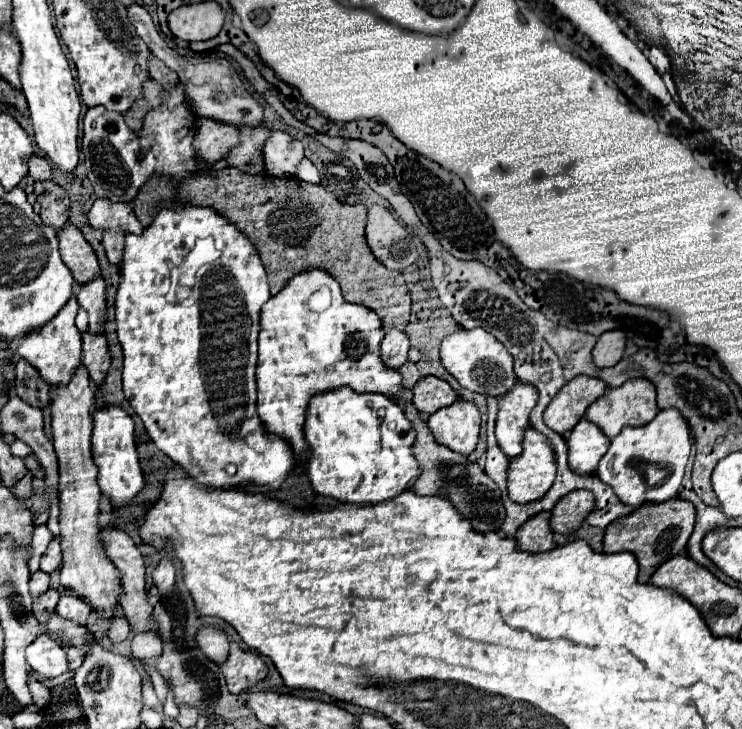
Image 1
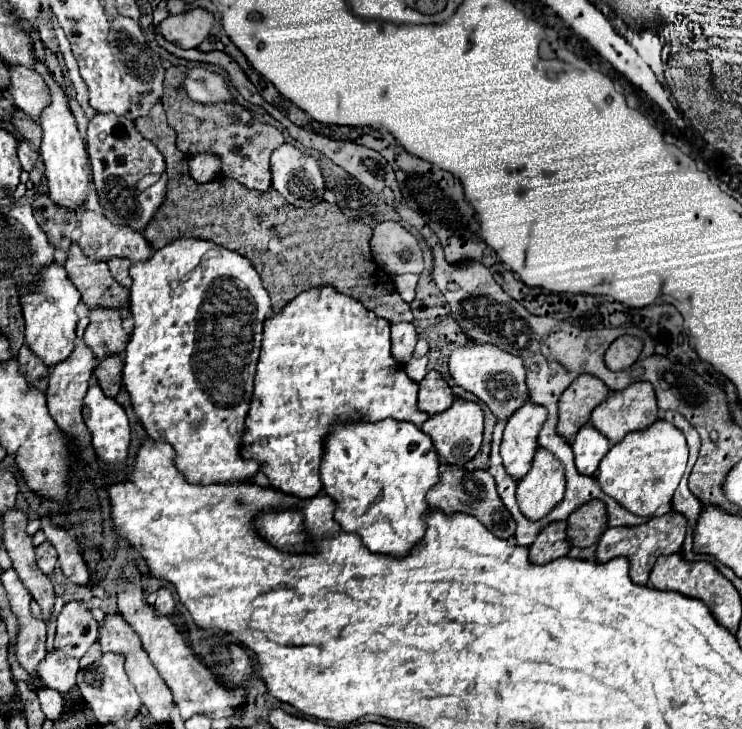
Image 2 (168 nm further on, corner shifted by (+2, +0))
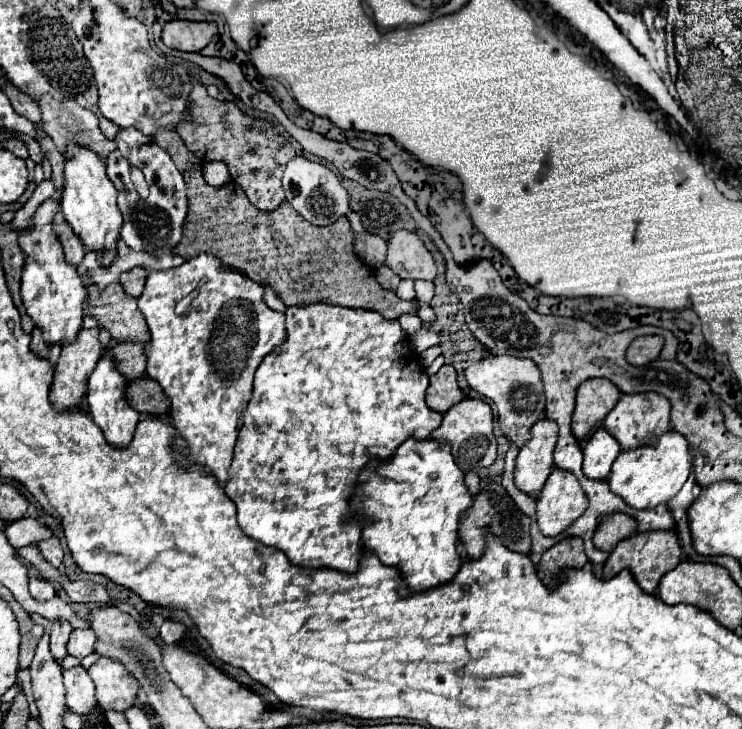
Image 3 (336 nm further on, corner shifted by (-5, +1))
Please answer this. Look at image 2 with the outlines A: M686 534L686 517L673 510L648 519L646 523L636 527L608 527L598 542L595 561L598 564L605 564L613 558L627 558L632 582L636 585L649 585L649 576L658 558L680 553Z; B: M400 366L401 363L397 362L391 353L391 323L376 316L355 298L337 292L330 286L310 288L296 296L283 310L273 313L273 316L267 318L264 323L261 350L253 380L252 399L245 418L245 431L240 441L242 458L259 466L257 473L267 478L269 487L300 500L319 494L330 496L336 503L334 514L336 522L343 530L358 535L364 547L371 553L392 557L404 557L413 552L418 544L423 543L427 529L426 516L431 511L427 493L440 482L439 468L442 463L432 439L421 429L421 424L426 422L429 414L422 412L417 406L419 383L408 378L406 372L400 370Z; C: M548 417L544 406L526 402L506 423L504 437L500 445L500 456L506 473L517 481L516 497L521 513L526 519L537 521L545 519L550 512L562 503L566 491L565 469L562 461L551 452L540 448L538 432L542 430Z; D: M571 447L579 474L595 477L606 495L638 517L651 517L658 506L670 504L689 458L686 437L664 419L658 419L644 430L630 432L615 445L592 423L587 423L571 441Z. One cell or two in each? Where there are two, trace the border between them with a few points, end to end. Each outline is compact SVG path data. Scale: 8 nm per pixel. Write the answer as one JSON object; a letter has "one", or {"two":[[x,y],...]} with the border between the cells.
{"A":"one","B":{"two":[[420,427],[393,418],[375,422],[338,422],[324,442],[319,466],[322,493]]},"C":{"two":[[538,446],[531,461],[531,467],[517,481]]},"D":{"two":[[613,445],[599,461],[594,473],[595,476]]}}

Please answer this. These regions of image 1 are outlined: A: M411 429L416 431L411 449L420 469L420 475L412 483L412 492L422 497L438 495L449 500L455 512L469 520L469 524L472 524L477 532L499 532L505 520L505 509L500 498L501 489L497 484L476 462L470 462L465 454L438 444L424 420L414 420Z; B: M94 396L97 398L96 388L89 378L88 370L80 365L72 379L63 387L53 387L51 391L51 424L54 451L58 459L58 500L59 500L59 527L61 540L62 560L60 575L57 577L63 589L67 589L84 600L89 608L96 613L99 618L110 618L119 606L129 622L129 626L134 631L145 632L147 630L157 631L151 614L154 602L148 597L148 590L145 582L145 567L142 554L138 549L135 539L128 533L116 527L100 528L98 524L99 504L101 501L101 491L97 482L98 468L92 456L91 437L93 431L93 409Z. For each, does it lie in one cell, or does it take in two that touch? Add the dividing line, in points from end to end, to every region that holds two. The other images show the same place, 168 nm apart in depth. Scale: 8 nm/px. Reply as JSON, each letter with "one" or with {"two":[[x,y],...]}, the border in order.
{"A":"one","B":{"two":[[101,528],[98,540],[105,556],[120,576],[122,593],[118,599],[119,603]]}}

